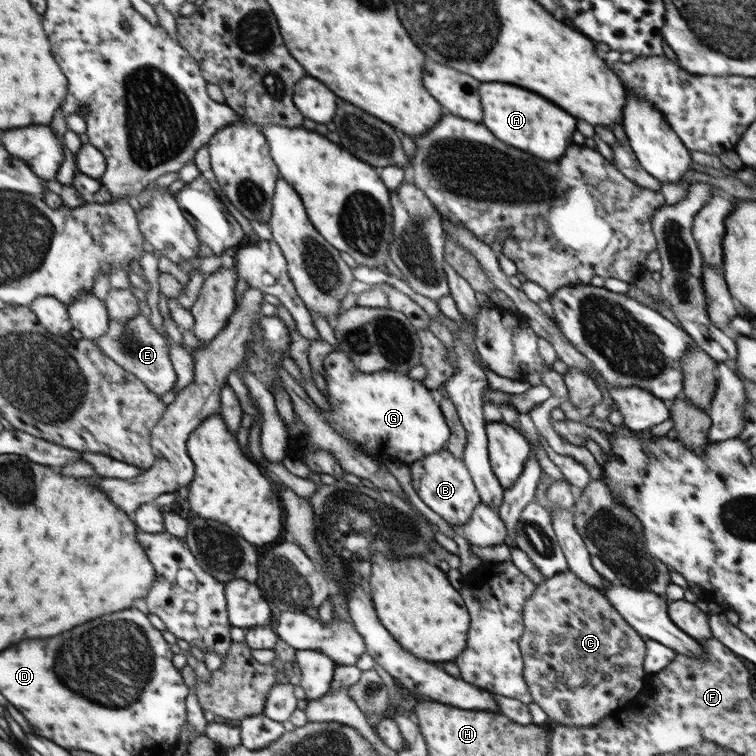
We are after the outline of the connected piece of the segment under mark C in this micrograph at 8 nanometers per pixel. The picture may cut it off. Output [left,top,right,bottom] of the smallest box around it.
[519,571,646,727]

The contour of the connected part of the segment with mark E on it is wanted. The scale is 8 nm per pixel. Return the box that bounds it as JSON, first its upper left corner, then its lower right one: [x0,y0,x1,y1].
[93,311,177,395]

